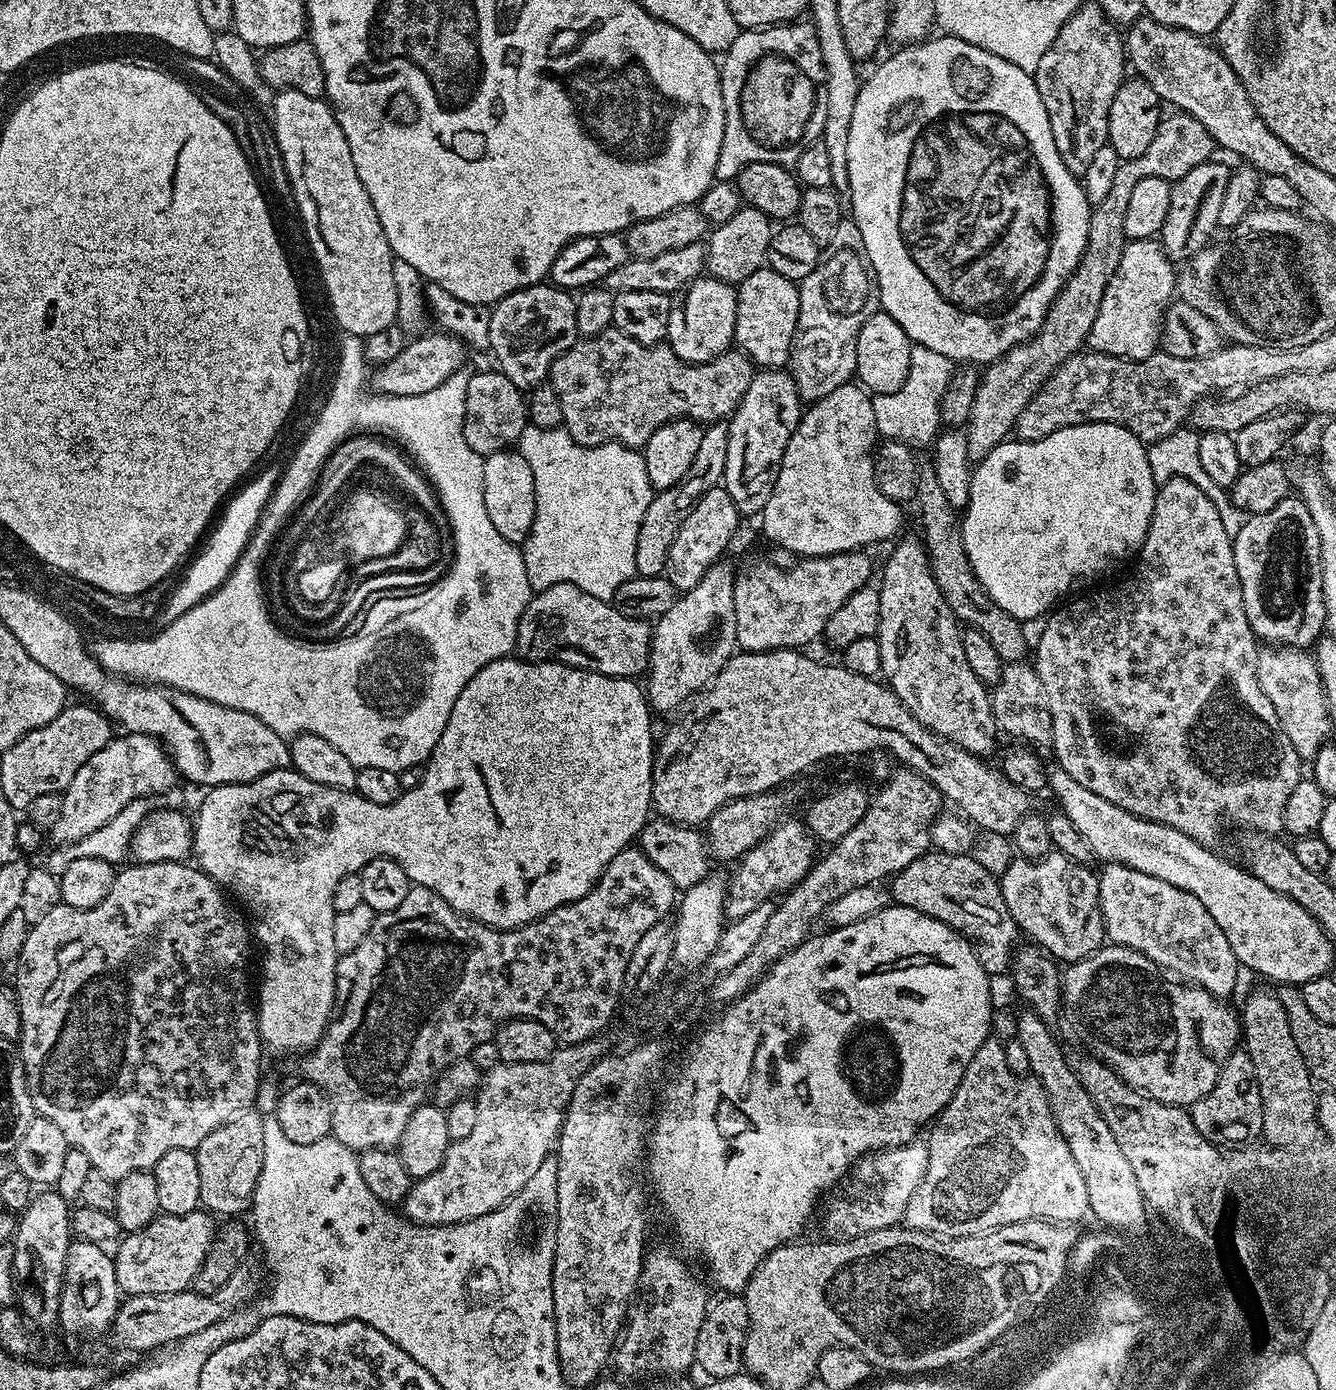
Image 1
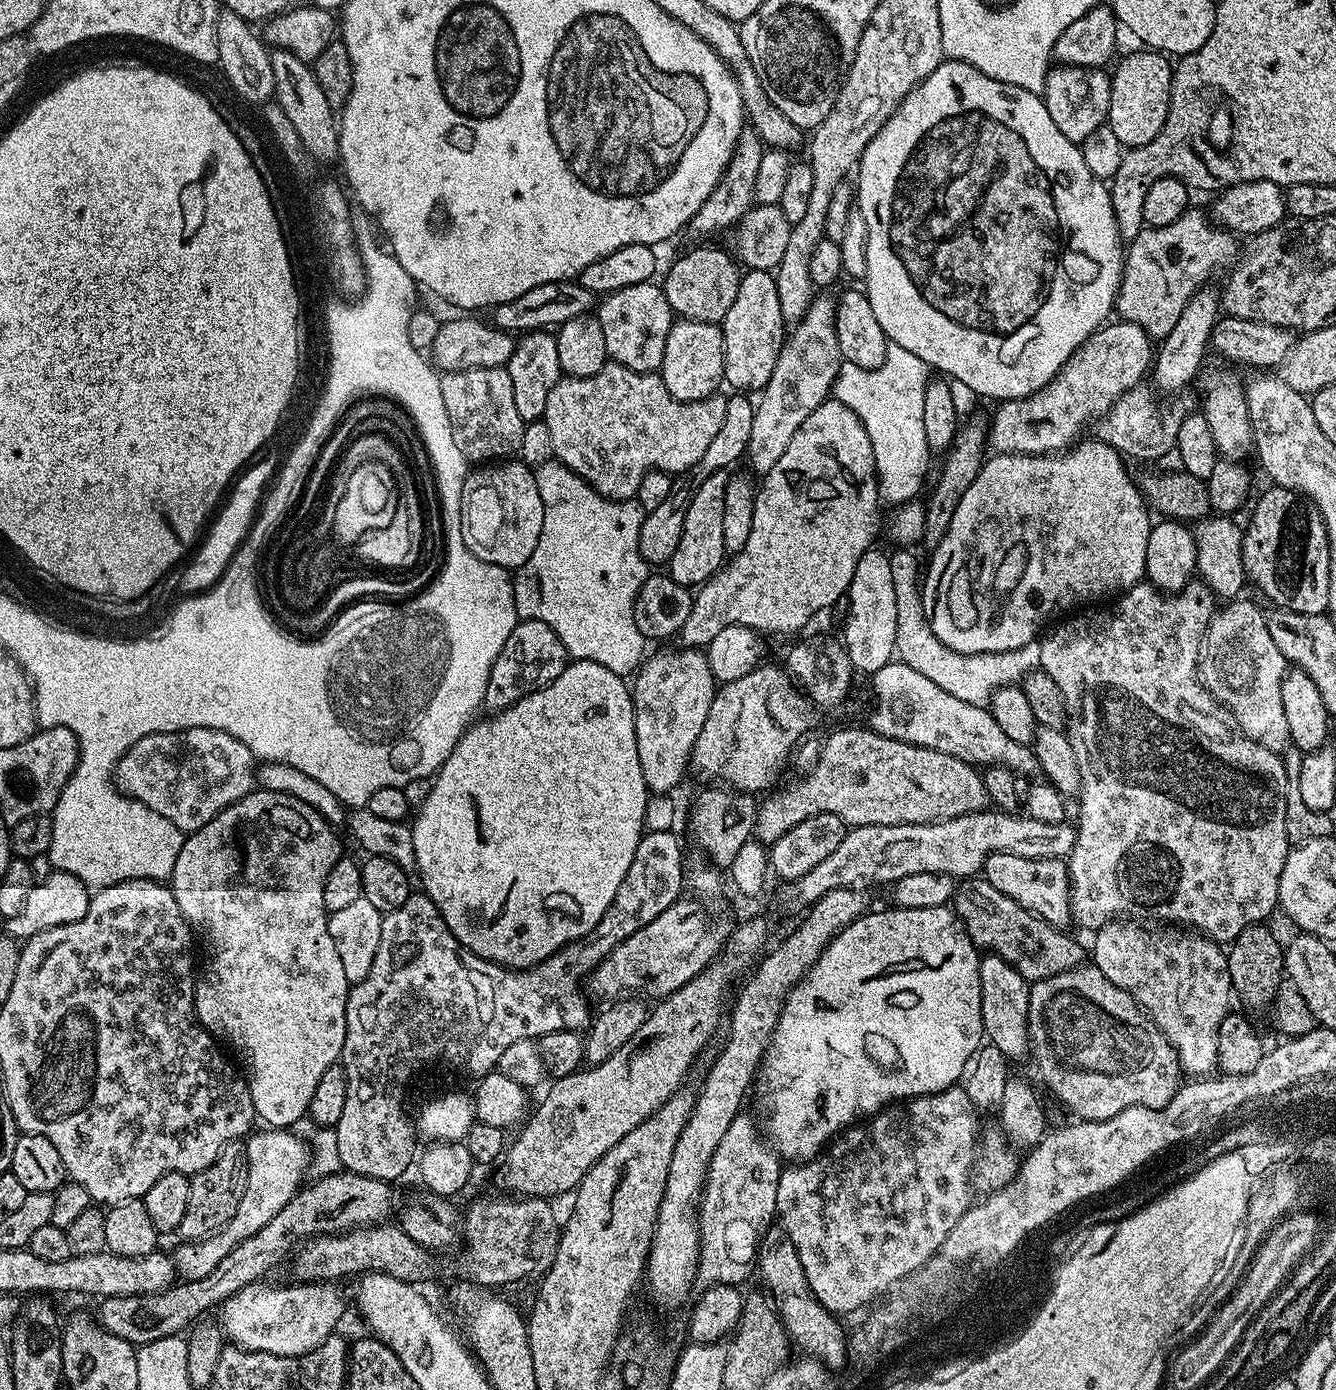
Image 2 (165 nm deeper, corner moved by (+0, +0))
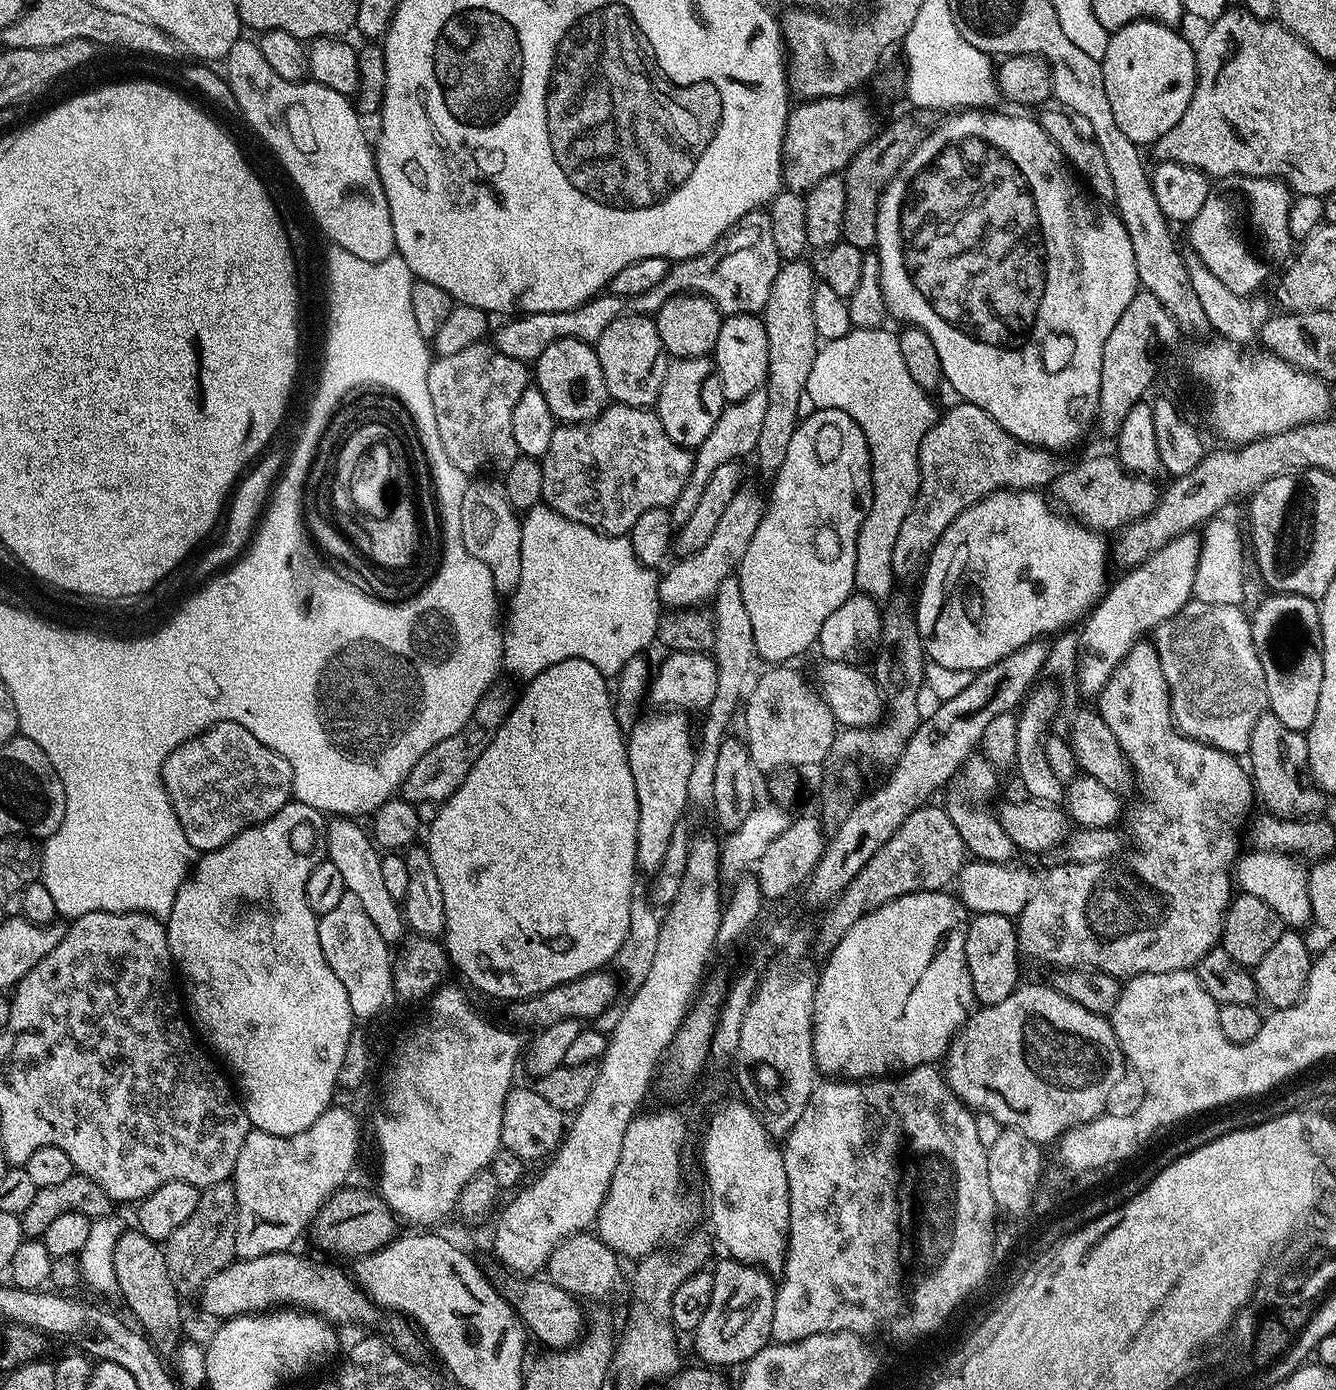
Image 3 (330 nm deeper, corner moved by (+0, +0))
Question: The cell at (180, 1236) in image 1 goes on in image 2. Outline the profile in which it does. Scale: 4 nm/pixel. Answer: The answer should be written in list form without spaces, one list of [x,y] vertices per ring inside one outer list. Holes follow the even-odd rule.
[[[268,1128],[259,1132],[253,1131],[244,1144],[244,1156],[248,1159],[248,1173],[246,1174],[246,1190],[242,1194],[242,1202],[238,1202],[238,1210],[234,1218],[225,1228],[219,1228],[213,1236],[195,1242],[177,1243],[174,1251],[174,1263],[177,1273],[184,1280],[206,1278],[222,1258],[226,1258],[236,1250],[250,1234],[258,1234],[290,1198],[294,1198],[302,1187],[304,1172],[310,1168],[310,1149],[301,1137],[293,1131],[279,1128]]]

